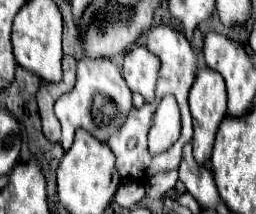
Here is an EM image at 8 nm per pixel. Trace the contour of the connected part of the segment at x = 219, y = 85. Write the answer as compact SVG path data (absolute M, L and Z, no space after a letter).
M210 67L198 71L190 89L190 111L194 119L194 159L208 165L214 135L226 117L226 85L220 73Z

